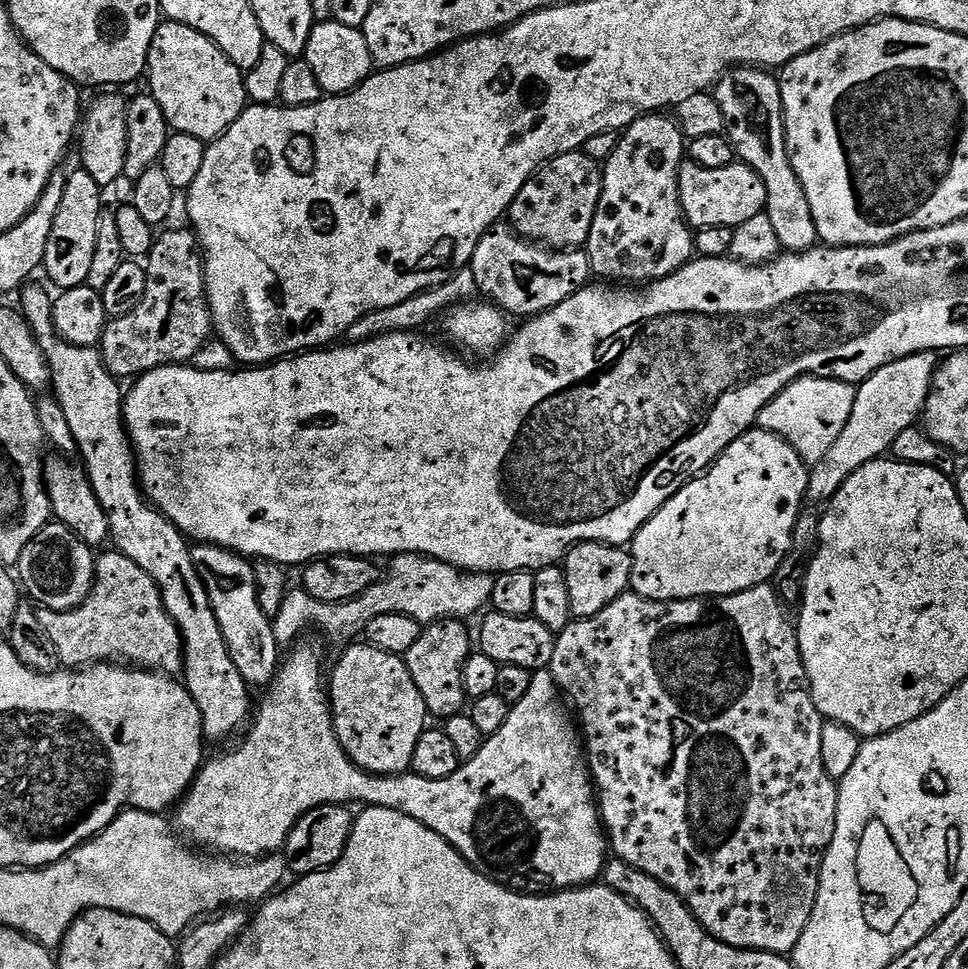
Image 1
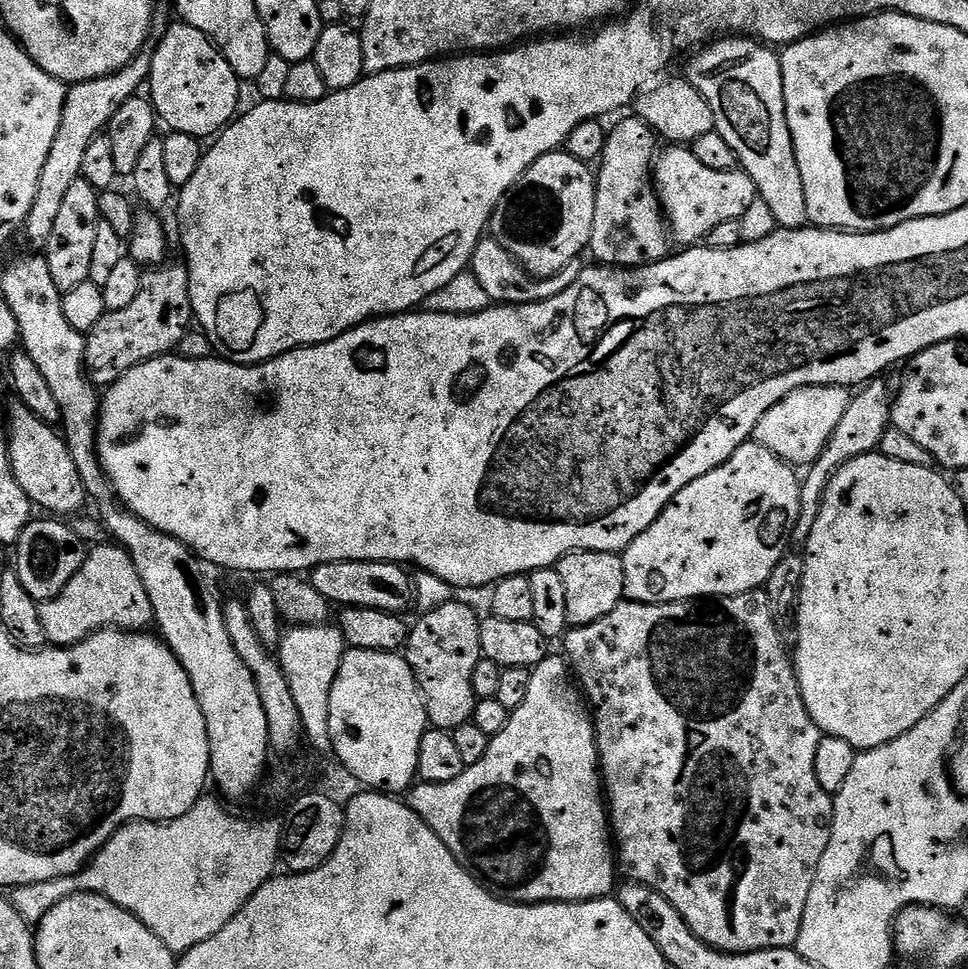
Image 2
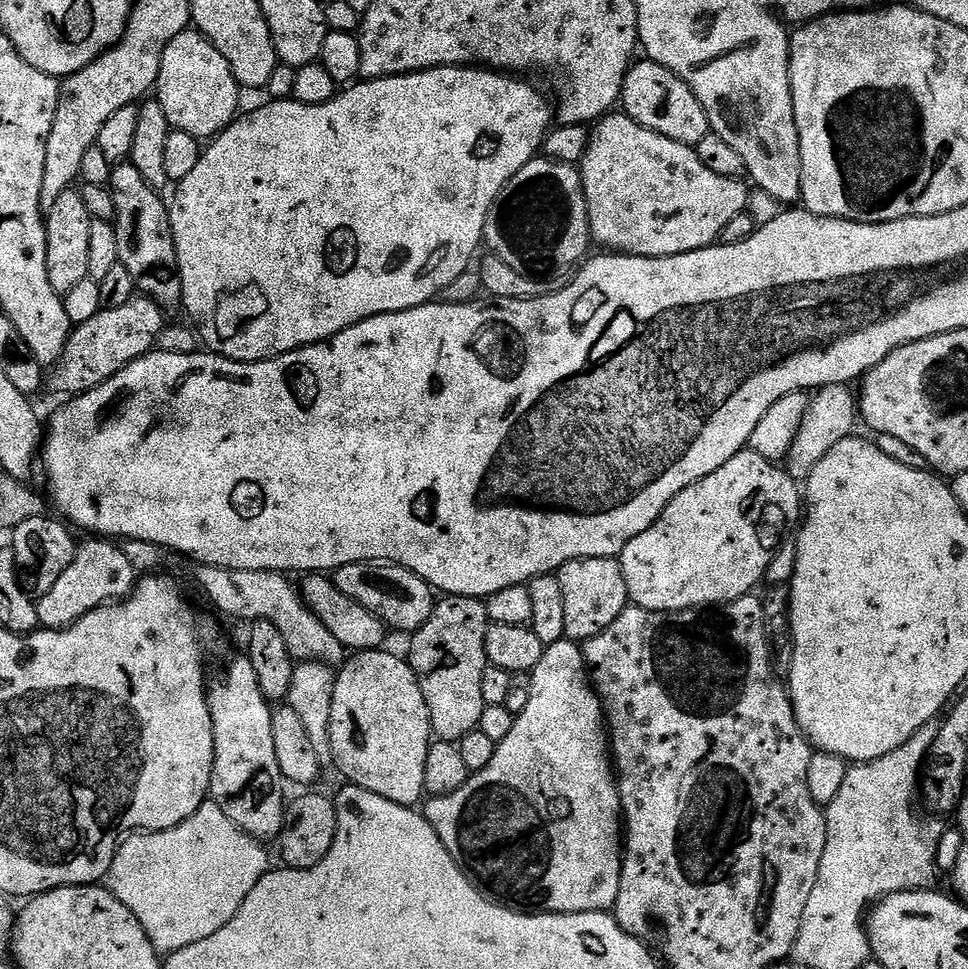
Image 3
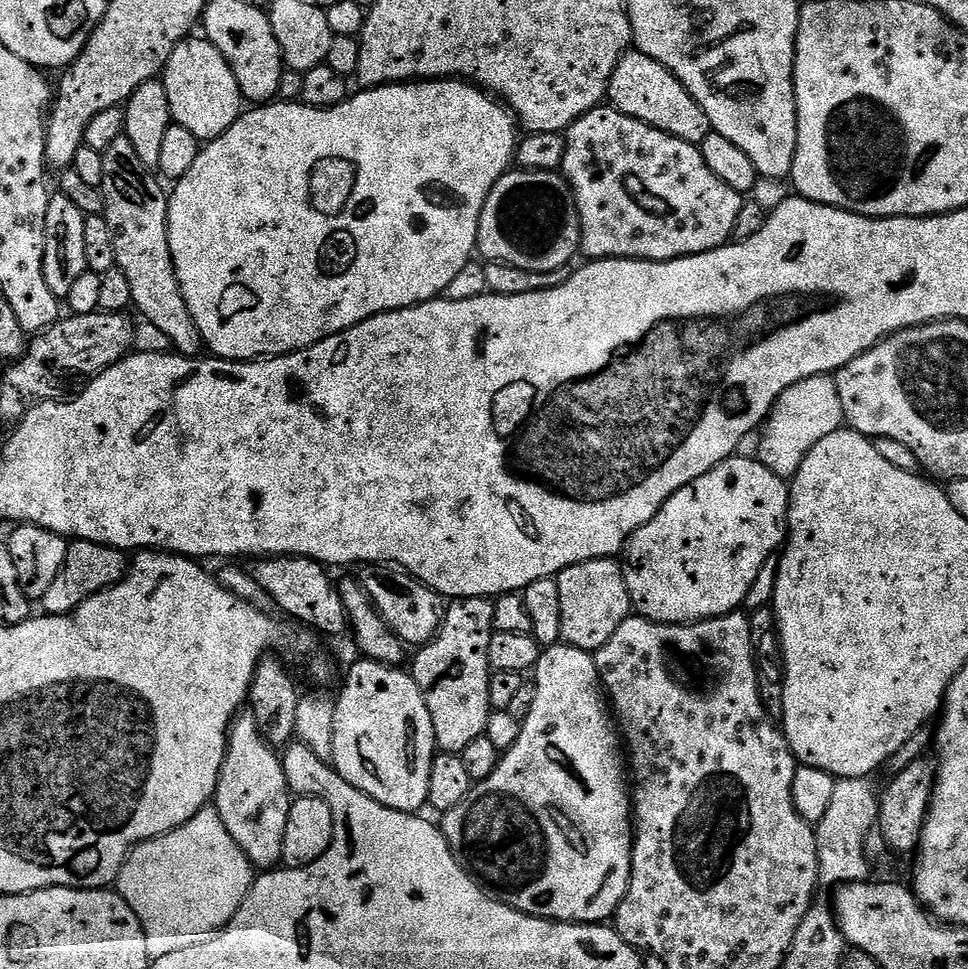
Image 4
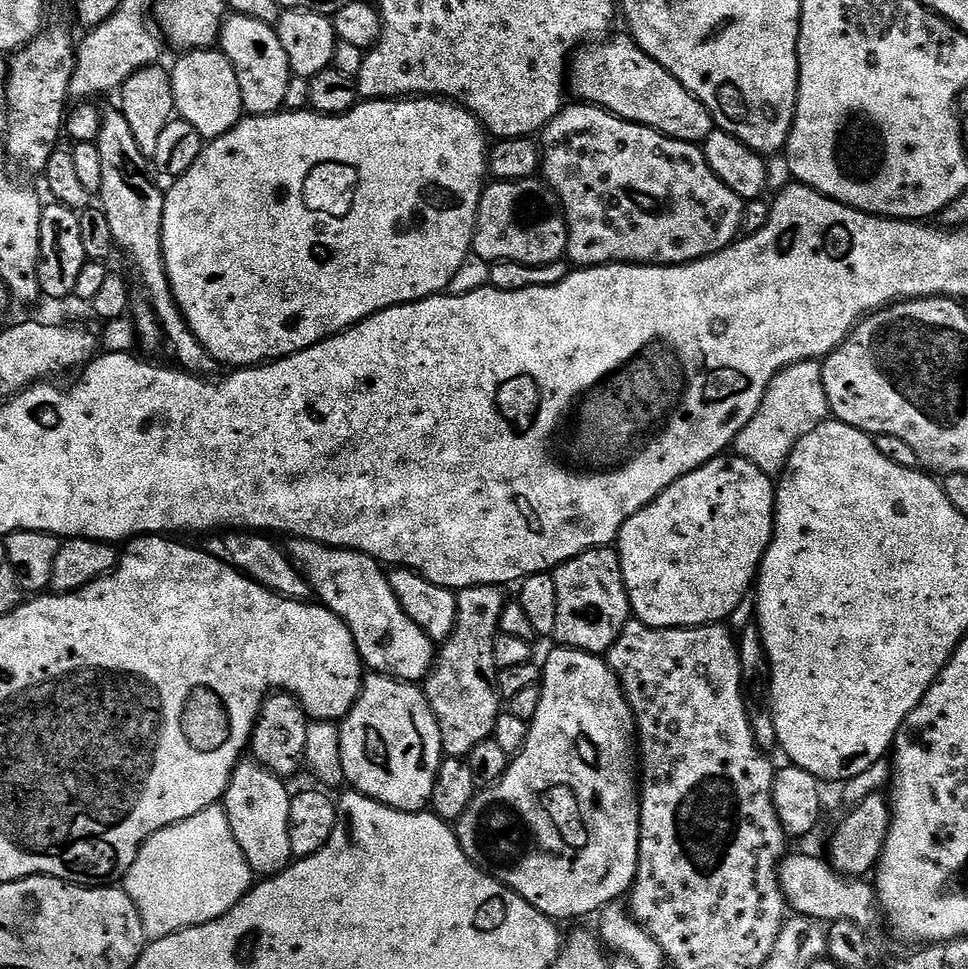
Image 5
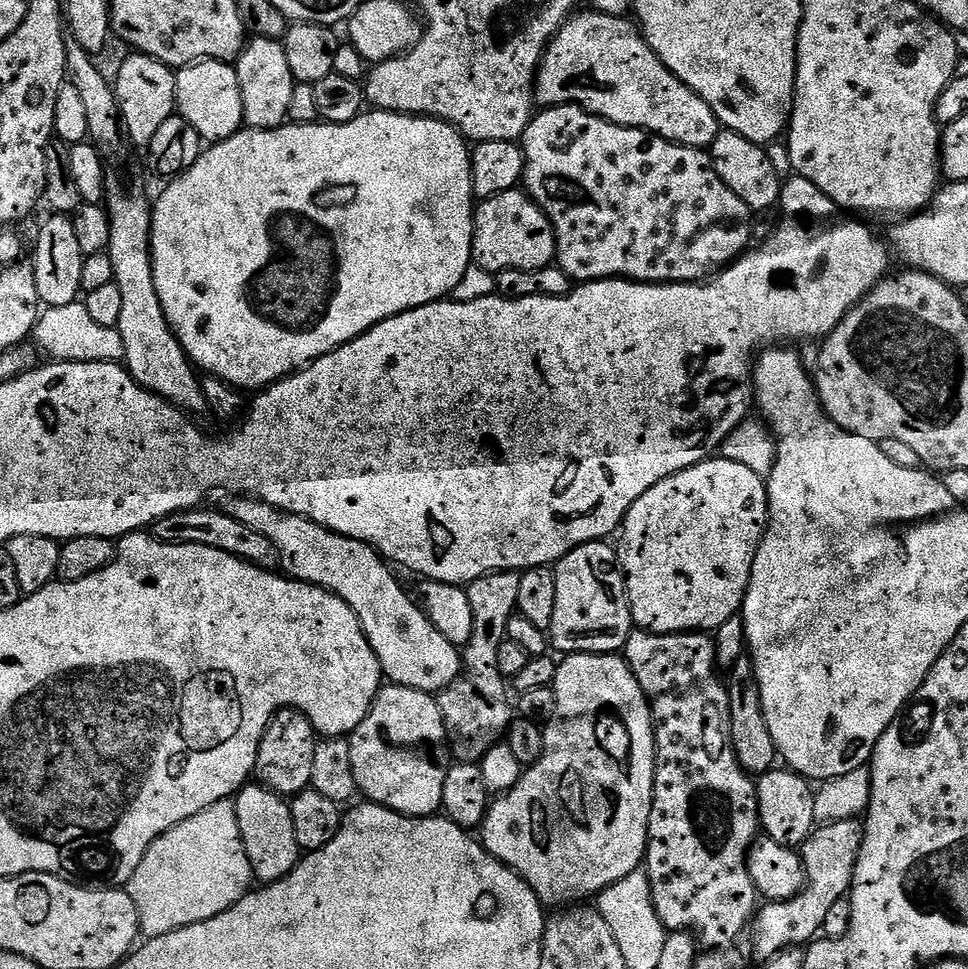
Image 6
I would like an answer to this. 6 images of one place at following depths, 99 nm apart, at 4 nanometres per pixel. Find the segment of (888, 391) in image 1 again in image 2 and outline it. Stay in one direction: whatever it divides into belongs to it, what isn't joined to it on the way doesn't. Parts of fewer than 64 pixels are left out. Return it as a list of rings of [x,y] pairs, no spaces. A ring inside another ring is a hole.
[[[877,378],[863,385],[853,395],[846,414],[842,414],[842,422],[838,422],[838,426],[834,426],[834,434],[828,440],[828,444],[822,450],[822,454],[812,464],[808,465],[803,473],[800,482],[798,518],[796,519],[791,538],[793,545],[803,546],[808,543],[810,530],[814,530],[814,522],[818,522],[818,510],[824,497],[824,491],[834,473],[846,462],[879,449],[882,442],[882,434],[886,434],[886,430],[890,427],[892,401],[894,399],[890,388],[888,392],[887,386],[882,381],[883,379]]]

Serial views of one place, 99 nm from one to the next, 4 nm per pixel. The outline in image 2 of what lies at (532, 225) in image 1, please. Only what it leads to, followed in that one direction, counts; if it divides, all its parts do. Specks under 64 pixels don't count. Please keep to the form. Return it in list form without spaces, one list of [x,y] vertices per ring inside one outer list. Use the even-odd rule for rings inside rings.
[[[557,150],[534,166],[502,194],[490,221],[490,236],[526,269],[529,276],[556,276],[589,251],[594,225],[597,173],[574,154]]]

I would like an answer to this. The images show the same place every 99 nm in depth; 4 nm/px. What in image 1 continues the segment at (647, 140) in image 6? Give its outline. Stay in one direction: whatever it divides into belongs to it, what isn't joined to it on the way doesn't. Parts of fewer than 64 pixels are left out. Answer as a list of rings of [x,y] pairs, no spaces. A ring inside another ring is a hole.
[[[684,162],[680,168],[680,202],[685,221],[693,229],[705,228],[706,226],[726,226],[734,230],[742,222],[750,222],[750,218],[764,212],[766,186],[759,174],[746,164],[737,162],[722,170],[706,170],[706,166]]]

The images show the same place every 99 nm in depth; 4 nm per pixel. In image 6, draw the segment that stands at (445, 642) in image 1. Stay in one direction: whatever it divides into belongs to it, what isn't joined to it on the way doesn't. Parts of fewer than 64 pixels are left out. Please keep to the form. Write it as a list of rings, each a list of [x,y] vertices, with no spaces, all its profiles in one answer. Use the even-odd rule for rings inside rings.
[[[519,571],[491,572],[466,588],[474,624],[468,643],[462,648],[462,671],[451,686],[438,693],[447,747],[462,764],[483,760],[486,750],[505,739],[514,719],[514,704],[506,687],[506,678],[498,670],[498,650],[508,635],[508,619],[517,615],[519,581]]]

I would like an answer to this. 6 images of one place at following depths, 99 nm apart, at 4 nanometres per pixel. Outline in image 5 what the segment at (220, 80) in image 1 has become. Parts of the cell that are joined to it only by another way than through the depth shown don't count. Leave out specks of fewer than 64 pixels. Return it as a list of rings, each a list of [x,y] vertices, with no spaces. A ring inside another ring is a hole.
[[[219,50],[186,52],[179,58],[181,60],[170,68],[179,119],[190,122],[190,126],[194,126],[194,130],[198,130],[205,141],[211,142],[219,136],[225,136],[245,115],[234,66]]]

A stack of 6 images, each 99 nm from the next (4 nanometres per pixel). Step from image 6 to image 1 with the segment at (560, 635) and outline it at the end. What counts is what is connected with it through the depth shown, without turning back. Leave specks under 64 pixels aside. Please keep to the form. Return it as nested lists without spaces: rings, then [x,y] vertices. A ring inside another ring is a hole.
[[[587,540],[568,549],[562,561],[562,567],[566,574],[566,587],[570,590],[570,610],[573,617],[578,620],[590,618],[598,614],[598,610],[606,610],[610,602],[614,602],[629,591],[632,583],[632,553],[624,546],[599,544],[593,540]]]

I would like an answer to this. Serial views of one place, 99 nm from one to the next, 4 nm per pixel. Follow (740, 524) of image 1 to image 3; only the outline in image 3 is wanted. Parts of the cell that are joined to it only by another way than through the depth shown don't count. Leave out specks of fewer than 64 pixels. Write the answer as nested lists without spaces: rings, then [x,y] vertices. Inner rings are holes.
[[[751,450],[739,452],[737,456],[730,458],[730,462],[726,462],[726,466],[714,470],[714,474],[710,474],[706,478],[694,482],[694,486],[682,490],[682,494],[678,494],[672,499],[666,506],[664,513],[648,529],[642,534],[638,534],[638,538],[631,540],[620,551],[618,559],[620,561],[620,569],[622,570],[622,578],[626,578],[626,590],[628,591],[629,601],[637,608],[645,608],[646,610],[654,610],[655,612],[685,612],[688,608],[706,608],[728,604],[732,600],[749,595],[755,589],[752,587],[764,580],[764,575],[770,566],[770,558],[773,552],[784,543],[786,537],[789,535],[788,524],[796,526],[801,523],[801,520],[801,485],[797,481],[792,480],[787,471],[779,463],[762,458],[758,454],[751,452]]]

